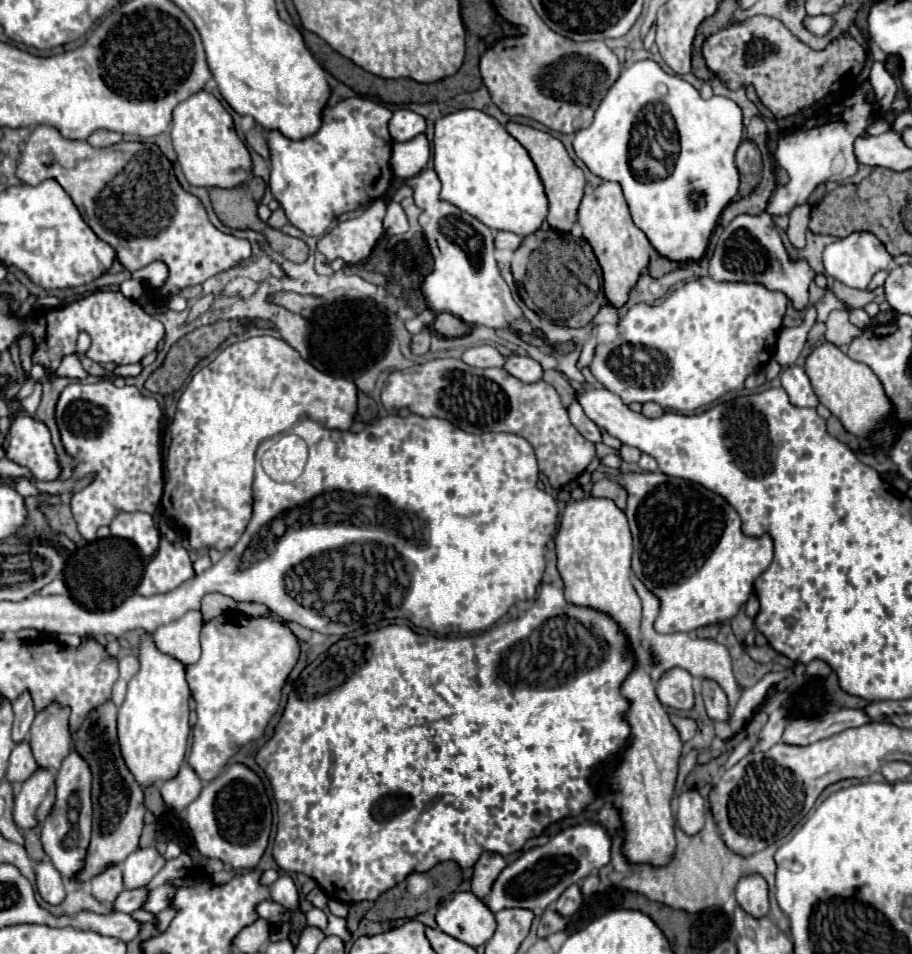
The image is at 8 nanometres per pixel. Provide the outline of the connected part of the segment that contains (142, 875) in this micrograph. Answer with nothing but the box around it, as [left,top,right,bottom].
[123,847,165,889]

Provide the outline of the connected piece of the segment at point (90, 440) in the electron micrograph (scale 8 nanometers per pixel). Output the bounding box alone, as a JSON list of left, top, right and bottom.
[57,379,163,541]

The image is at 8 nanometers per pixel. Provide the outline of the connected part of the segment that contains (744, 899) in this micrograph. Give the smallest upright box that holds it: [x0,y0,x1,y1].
[735,873,769,917]

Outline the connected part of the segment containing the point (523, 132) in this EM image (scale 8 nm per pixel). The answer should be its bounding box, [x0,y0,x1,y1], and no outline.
[505,121,585,231]

